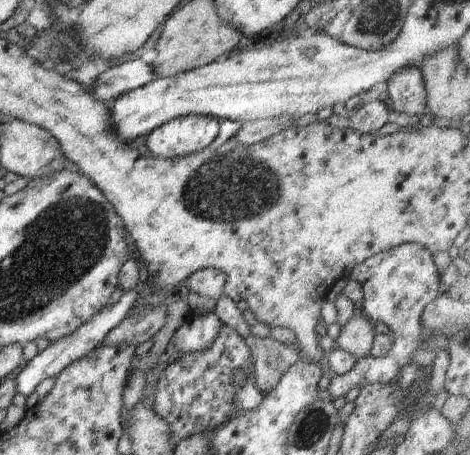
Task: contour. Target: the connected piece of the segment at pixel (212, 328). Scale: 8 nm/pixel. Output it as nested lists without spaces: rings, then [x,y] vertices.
[[[190,314],[187,322],[173,334],[175,349],[182,354],[208,350],[216,340],[223,322],[214,314]]]

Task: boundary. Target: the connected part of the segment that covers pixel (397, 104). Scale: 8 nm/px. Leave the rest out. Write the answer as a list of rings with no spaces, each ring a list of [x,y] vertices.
[[[406,66],[400,72],[392,74],[386,85],[389,100],[392,100],[392,108],[396,112],[410,116],[424,116],[429,112],[424,79],[418,67]]]

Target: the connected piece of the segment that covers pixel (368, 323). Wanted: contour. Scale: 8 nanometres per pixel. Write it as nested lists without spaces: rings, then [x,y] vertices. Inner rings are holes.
[[[357,313],[340,328],[336,346],[350,352],[358,361],[370,355],[374,340],[374,323],[361,313]]]

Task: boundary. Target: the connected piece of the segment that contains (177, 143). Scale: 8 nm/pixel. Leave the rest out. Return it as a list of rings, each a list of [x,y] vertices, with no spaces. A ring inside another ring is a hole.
[[[212,116],[175,118],[147,134],[145,144],[152,157],[179,158],[219,142],[221,122]]]

